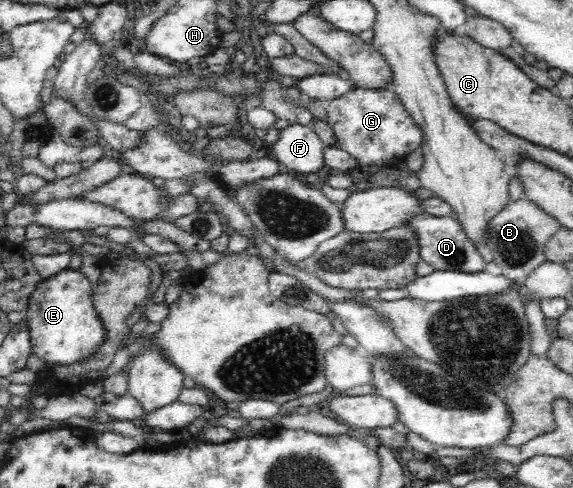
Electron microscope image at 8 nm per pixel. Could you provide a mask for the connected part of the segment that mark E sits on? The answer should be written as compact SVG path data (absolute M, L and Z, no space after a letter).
M66 269L51 279L41 279L38 288L31 294L26 320L31 332L32 353L36 353L46 365L72 365L86 360L107 339L107 330L93 305L93 287L79 270Z

